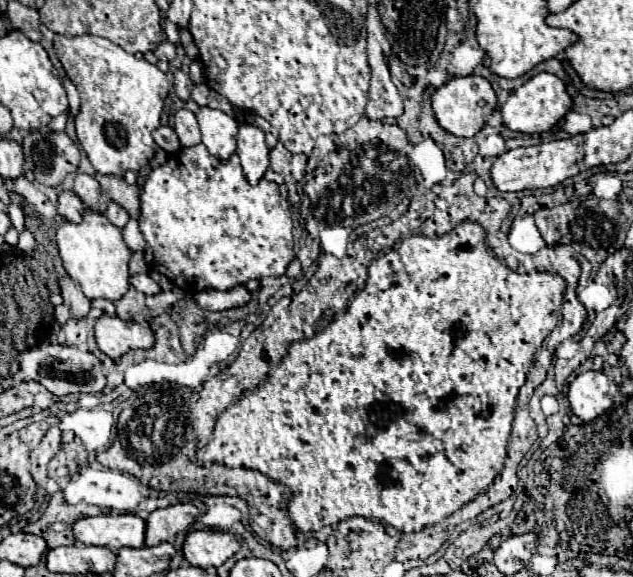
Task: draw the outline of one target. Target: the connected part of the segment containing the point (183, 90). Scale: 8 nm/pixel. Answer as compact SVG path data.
M175 70L173 72L173 88L175 88L175 94L187 102L191 98L191 88L193 88L189 74L185 74L183 70Z

